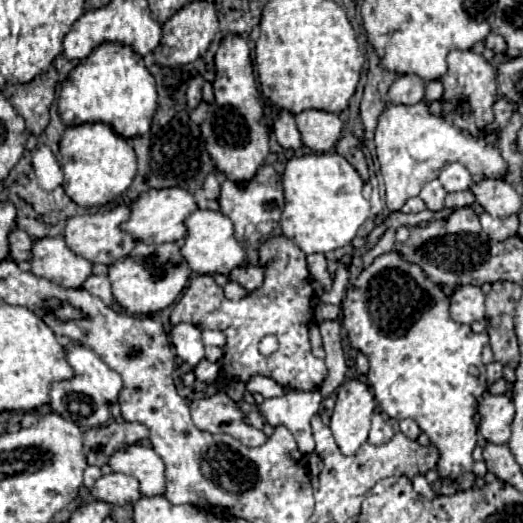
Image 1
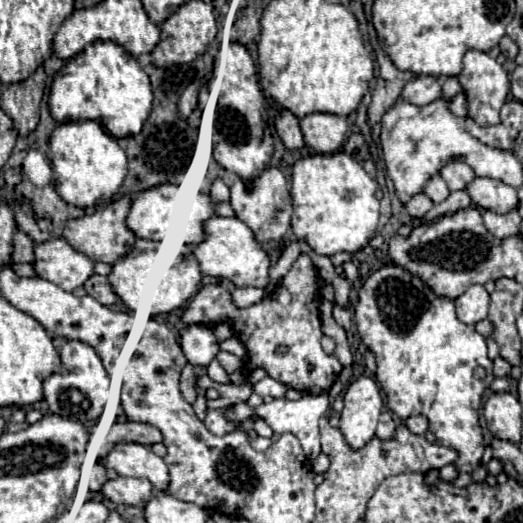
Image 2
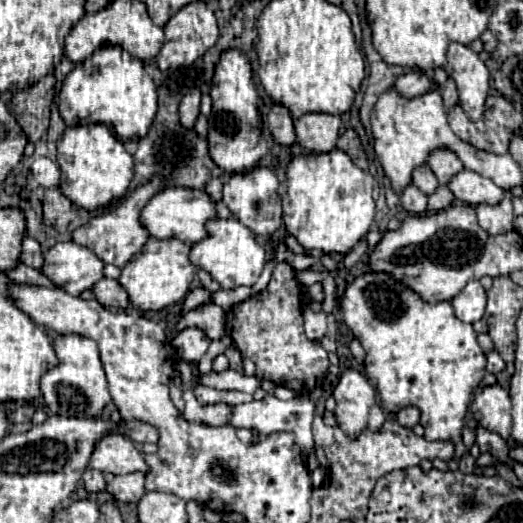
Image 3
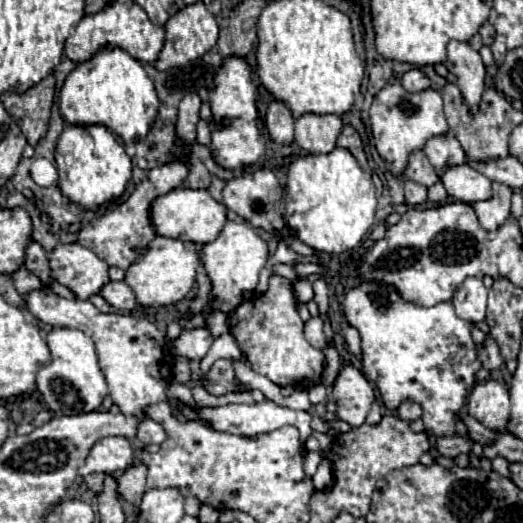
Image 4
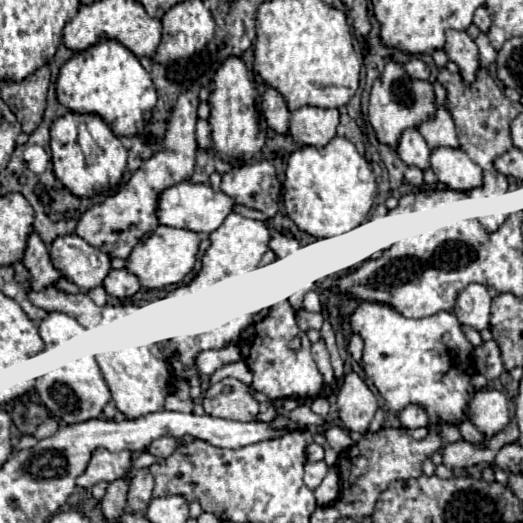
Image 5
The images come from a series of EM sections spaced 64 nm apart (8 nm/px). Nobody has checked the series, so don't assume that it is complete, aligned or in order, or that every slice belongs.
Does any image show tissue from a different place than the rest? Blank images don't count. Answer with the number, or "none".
none

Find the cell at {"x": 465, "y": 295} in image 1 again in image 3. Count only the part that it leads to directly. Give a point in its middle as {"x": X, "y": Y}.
{"x": 469, "y": 307}

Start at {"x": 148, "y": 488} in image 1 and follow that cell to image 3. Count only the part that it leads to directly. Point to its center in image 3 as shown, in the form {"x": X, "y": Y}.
{"x": 115, "y": 455}

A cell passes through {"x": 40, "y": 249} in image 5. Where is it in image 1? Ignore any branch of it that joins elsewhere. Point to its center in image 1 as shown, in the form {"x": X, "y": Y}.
{"x": 20, "y": 243}

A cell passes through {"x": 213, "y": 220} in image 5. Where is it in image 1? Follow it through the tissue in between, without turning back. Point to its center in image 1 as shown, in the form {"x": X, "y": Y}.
{"x": 158, "y": 217}

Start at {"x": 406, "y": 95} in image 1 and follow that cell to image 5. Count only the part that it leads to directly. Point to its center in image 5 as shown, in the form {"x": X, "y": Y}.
{"x": 417, "y": 68}

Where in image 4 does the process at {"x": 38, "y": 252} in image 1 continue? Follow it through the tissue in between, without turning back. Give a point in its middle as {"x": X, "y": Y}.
{"x": 77, "y": 267}

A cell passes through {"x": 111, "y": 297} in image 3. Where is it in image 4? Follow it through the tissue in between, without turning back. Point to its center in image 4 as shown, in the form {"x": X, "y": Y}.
{"x": 118, "y": 294}

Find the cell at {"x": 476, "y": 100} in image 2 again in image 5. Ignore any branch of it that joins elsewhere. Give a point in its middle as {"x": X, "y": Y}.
{"x": 460, "y": 48}

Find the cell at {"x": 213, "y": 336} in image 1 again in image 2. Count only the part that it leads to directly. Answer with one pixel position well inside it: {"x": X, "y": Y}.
{"x": 232, "y": 345}

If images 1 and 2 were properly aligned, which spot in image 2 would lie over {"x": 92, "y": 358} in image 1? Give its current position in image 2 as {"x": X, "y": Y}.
{"x": 90, "y": 358}

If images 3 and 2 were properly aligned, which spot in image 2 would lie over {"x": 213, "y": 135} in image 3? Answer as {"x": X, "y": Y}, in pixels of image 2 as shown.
{"x": 218, "y": 136}

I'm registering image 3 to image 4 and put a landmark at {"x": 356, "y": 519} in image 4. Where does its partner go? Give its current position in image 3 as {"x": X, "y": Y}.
{"x": 356, "y": 519}

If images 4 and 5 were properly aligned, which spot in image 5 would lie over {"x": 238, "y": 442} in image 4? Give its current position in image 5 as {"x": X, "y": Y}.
{"x": 242, "y": 453}

